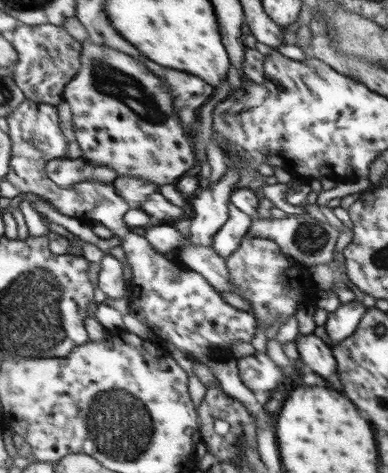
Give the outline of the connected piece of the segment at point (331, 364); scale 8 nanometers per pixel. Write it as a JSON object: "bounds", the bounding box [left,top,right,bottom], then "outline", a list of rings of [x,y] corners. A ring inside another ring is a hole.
{"bounds":[296,334,337,378],"outline":[[[315,334],[296,337],[297,351],[301,361],[309,366],[309,369],[322,378],[331,377],[337,373],[337,360],[333,355],[333,348],[325,344]]]}

